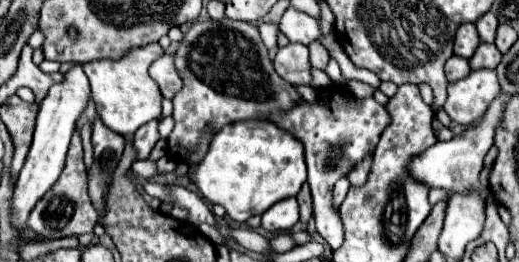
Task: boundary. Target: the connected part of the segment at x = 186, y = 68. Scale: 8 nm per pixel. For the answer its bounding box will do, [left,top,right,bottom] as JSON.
[168,19,300,163]

